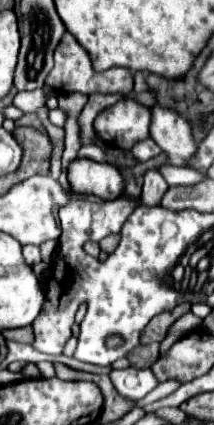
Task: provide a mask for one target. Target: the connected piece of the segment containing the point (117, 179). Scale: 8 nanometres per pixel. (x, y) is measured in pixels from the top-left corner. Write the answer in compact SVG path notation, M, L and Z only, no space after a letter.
M76 158L68 166L68 182L76 194L96 196L100 200L116 200L124 192L124 178L116 166L106 164L106 162L94 162L88 158Z

